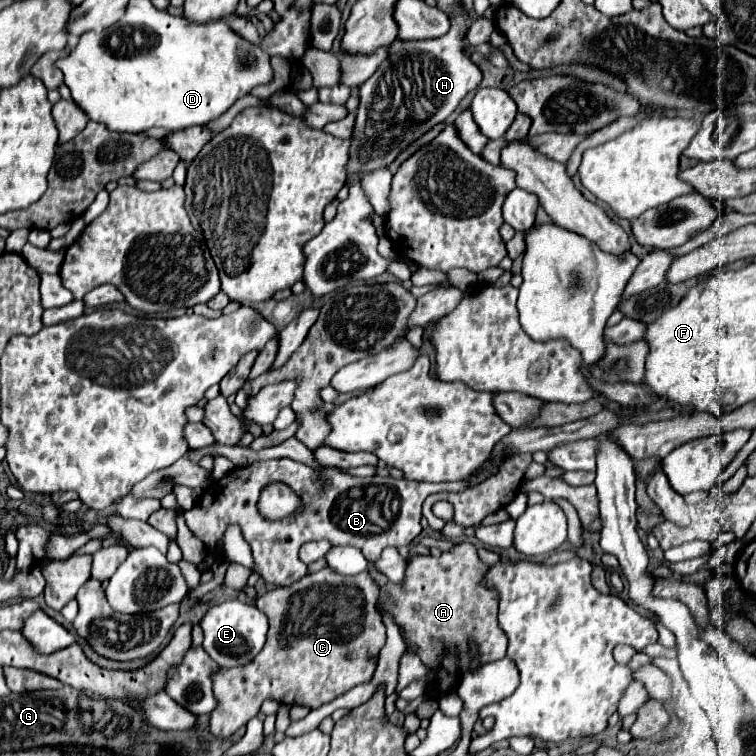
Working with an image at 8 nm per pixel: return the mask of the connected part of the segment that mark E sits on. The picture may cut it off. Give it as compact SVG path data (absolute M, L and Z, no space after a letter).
M231 599L221 605L211 607L201 619L201 627L205 631L203 645L209 657L221 667L239 667L253 661L255 655L263 649L269 623L267 623L265 613L261 613L255 605L243 603L239 599Z

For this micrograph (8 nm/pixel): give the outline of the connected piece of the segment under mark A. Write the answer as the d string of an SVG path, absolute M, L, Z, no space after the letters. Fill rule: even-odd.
M459 543L451 551L443 551L439 557L413 557L407 563L403 583L387 583L379 591L379 611L393 617L397 627L403 631L405 645L415 649L421 661L431 669L425 679L409 683L401 691L401 699L413 701L421 695L433 695L439 699L451 693L461 677L473 671L469 667L469 659L473 659L471 645L477 647L481 663L491 663L505 657L507 635L497 623L497 591L483 585L487 571L489 565L479 561L477 547L473 543ZM409 607L417 609L417 613L409 611Z

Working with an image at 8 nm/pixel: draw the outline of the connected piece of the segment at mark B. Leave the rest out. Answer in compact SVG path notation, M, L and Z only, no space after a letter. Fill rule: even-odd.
M271 459L271 461L257 461L247 467L235 467L231 473L227 473L223 479L211 483L197 505L189 511L185 511L185 519L189 523L189 529L195 537L199 537L207 549L211 549L217 557L223 557L221 549L221 537L229 523L237 523L243 531L245 541L253 549L253 573L257 573L267 585L275 587L289 587L297 579L303 579L308 575L307 565L299 559L299 547L309 541L327 539L331 545L353 545L357 547L369 563L373 563L385 547L403 547L409 545L419 533L421 533L421 505L423 501L437 491L465 491L465 481L455 483L417 483L417 481L405 481L405 479L393 479L393 477L351 477L339 469L325 467L321 471L315 471L303 463L297 463L293 459ZM269 483L285 483L291 487L293 493L301 495L301 507L305 511L297 511L297 515L289 515L289 519L277 519L269 521L259 515L257 501Z

